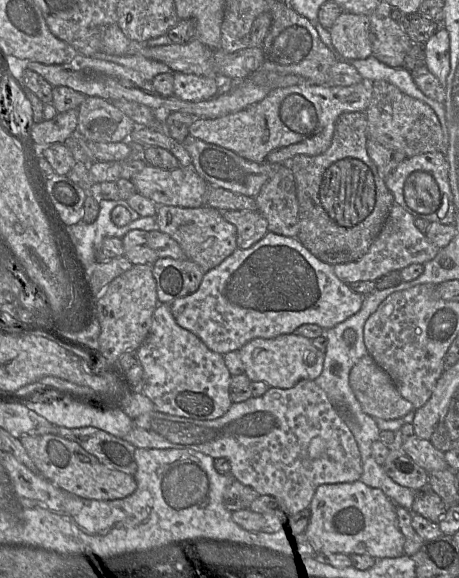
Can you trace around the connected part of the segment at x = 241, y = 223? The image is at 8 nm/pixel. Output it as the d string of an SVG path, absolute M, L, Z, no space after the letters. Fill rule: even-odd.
M227 210L222 216L236 228L237 248L250 248L268 232L267 221L258 211Z

